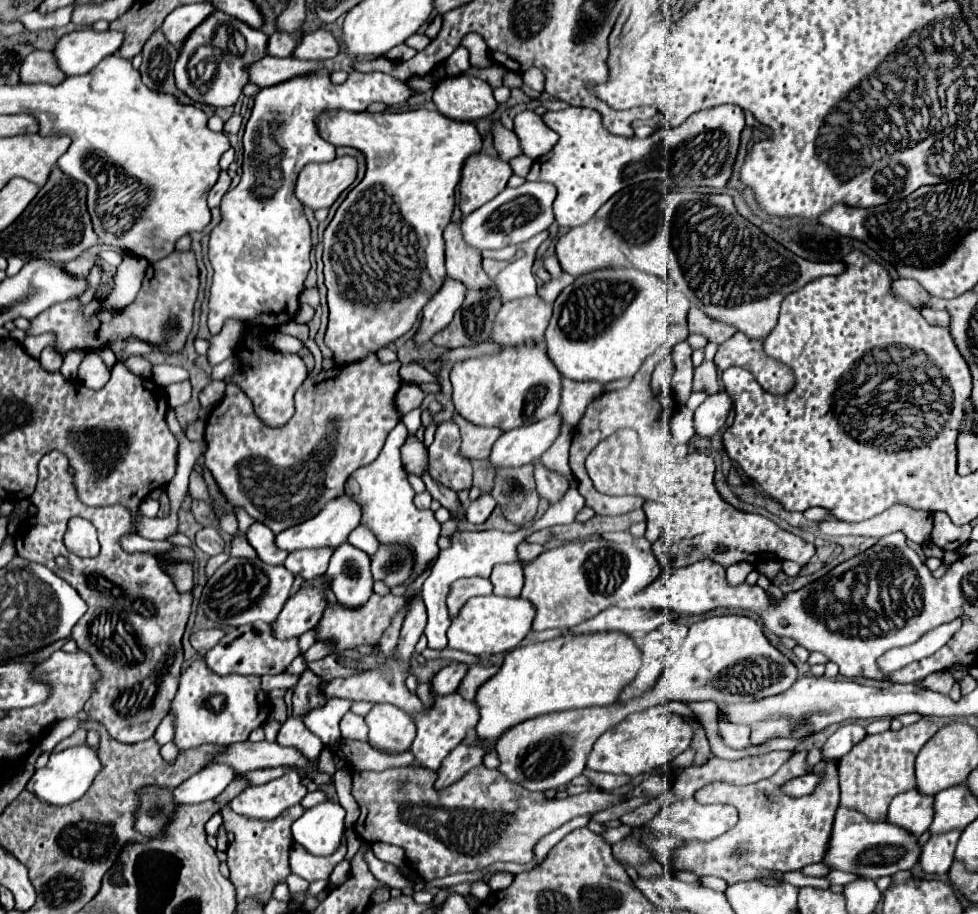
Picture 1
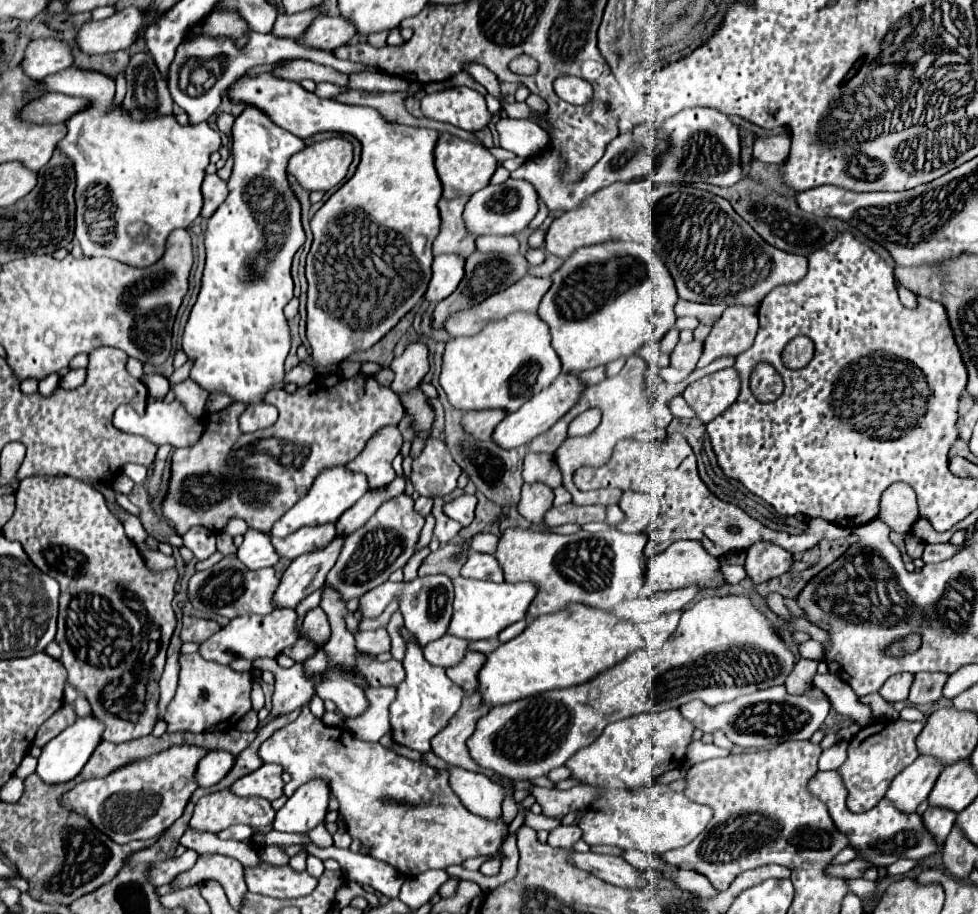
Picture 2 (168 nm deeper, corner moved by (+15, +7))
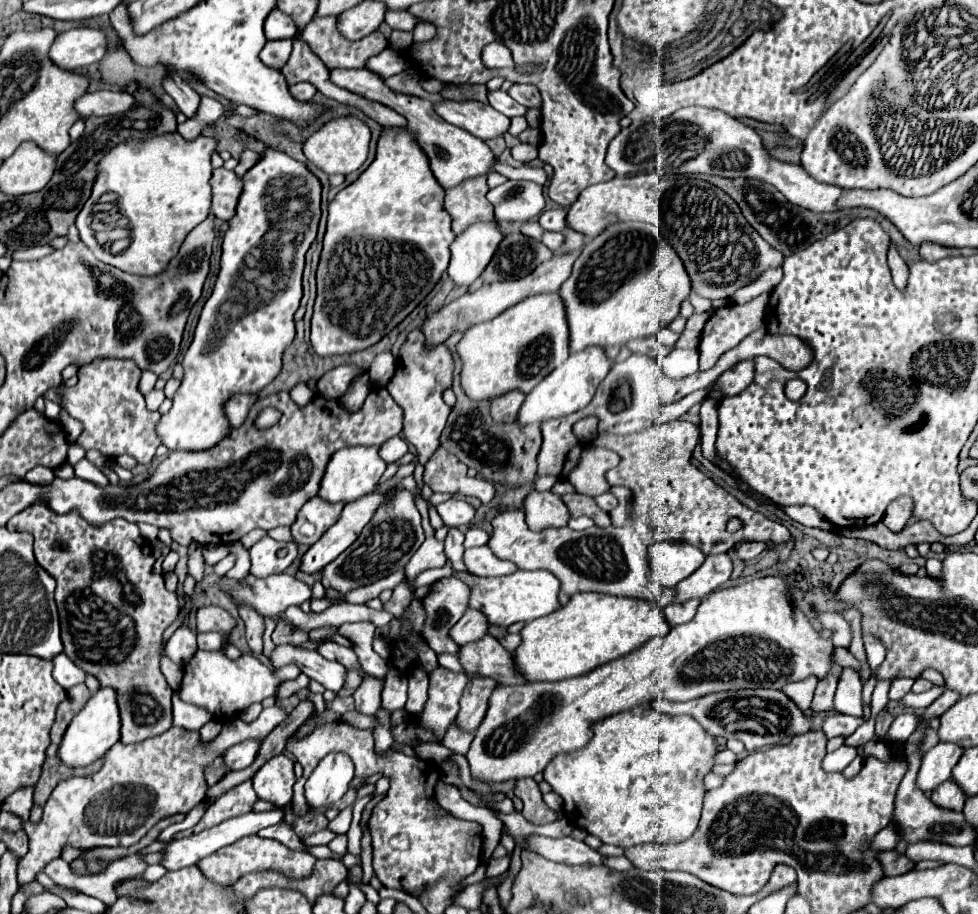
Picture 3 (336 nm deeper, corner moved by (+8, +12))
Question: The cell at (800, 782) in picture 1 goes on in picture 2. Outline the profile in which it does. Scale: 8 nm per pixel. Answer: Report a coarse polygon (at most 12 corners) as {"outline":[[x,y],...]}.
{"outline":[[837,771],[807,789],[827,805],[849,847],[873,867],[937,851],[917,813],[883,799],[851,813]]}

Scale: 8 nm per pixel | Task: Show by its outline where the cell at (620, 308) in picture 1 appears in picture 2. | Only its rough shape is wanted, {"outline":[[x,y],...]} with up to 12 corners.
{"outline":[[577,249],[539,305],[563,373],[635,355],[675,325],[663,261]]}

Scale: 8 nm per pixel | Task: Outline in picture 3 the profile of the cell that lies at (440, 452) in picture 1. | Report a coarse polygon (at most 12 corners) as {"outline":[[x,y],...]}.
{"outline":[[438,448],[424,470],[434,492],[474,496],[488,504],[492,482],[470,480],[466,466]]}

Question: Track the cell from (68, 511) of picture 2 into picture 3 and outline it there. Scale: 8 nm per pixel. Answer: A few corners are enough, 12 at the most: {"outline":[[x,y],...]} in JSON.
{"outline":[[28,506],[64,654],[118,692],[124,744],[172,726],[178,596],[136,524]]}

